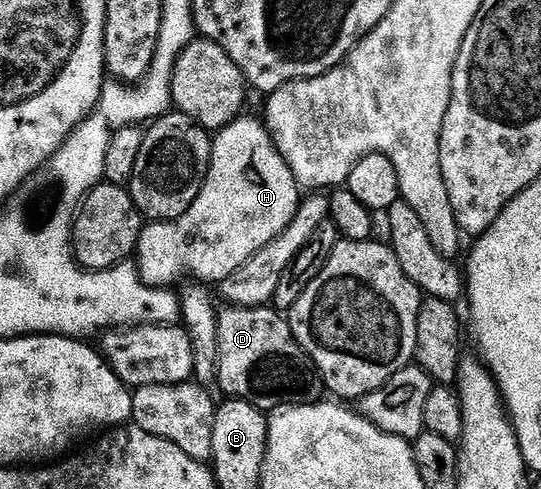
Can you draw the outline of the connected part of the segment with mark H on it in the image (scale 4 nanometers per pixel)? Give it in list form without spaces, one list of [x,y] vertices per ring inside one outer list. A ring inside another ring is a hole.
[[[244,114],[215,133],[212,165],[194,206],[176,220],[152,222],[142,230],[134,263],[146,283],[154,288],[168,288],[175,280],[183,281],[189,272],[189,277],[197,281],[219,285],[287,230],[300,208],[302,189],[286,163],[281,163],[280,168],[272,164],[255,168],[252,163],[263,152],[277,155],[276,144],[263,119],[251,120]],[[228,156],[236,164],[245,160],[248,165],[234,169],[232,176],[224,180]]]

